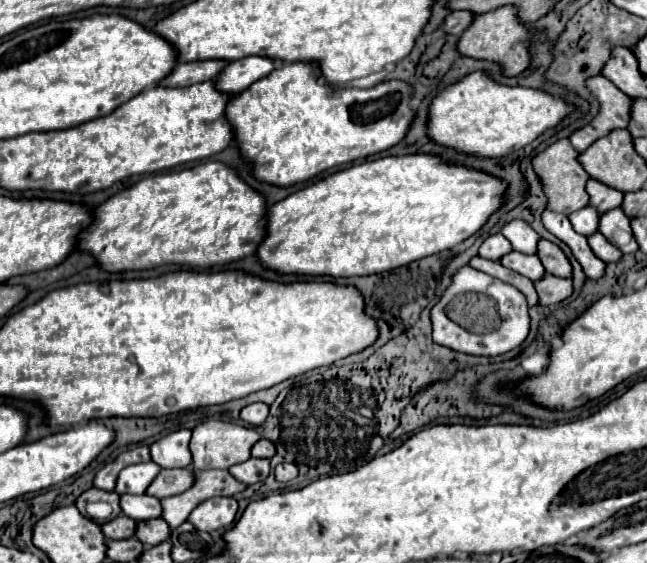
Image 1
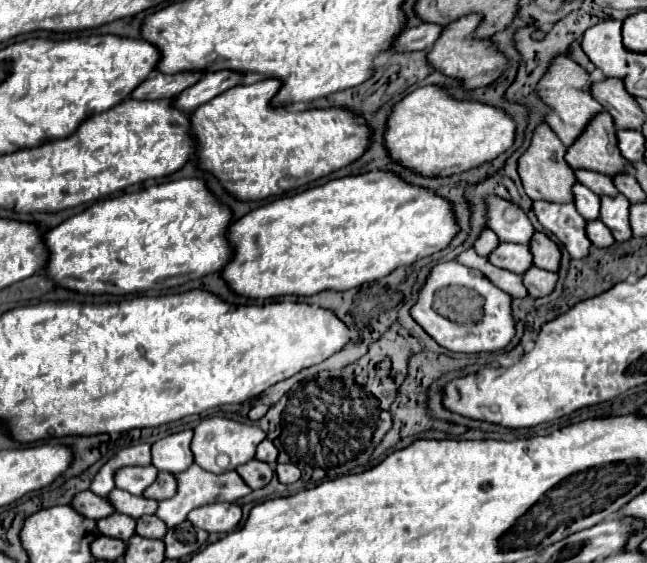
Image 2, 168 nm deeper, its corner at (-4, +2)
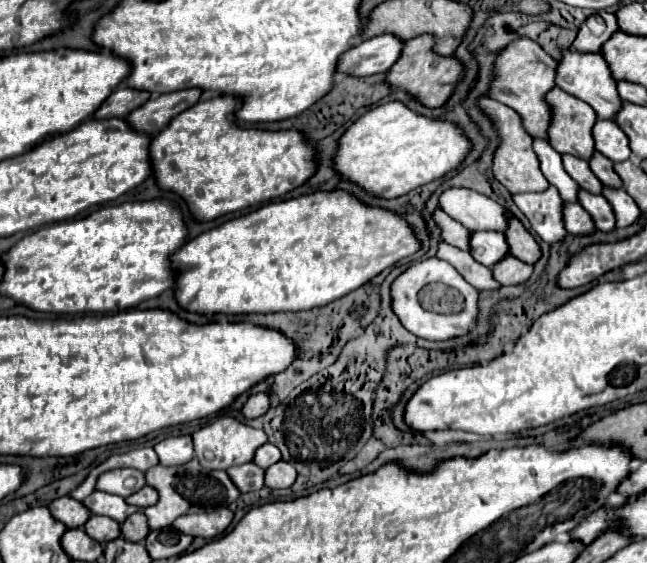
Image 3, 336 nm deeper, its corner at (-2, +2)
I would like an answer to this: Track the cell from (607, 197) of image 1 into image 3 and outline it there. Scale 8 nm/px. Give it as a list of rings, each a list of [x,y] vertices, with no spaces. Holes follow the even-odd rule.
[[[562,155],[562,165],[566,169],[566,173],[586,191],[590,193],[598,193],[602,189],[602,183],[598,181],[598,177],[590,171],[588,161],[578,159],[574,155]]]

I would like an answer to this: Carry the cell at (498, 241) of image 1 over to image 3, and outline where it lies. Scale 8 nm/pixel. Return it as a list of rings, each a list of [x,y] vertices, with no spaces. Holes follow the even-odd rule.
[[[436,209],[432,211],[432,219],[436,223],[436,227],[440,227],[440,235],[446,243],[458,247],[458,249],[466,249],[468,251],[468,235],[470,231],[466,227],[462,227],[460,223],[454,223],[454,219],[450,219],[444,211]]]

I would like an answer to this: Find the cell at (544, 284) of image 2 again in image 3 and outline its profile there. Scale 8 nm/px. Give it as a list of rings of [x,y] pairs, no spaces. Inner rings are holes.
[[[506,255],[492,267],[492,275],[500,285],[514,285],[524,283],[532,275],[532,265],[514,259],[514,255]]]

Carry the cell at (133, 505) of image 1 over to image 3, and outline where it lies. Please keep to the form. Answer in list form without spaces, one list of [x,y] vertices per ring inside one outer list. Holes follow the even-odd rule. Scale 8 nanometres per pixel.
[[[94,491],[92,495],[88,495],[82,505],[92,513],[92,515],[106,515],[118,523],[122,523],[128,515],[132,515],[134,511],[140,511],[138,507],[130,507],[122,497],[118,495],[108,495],[108,493],[100,493]]]

